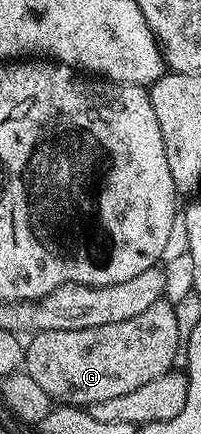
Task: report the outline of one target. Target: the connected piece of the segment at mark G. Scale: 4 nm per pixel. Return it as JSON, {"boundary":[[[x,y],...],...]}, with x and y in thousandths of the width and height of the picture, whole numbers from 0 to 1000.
{"boundary":[[[801,691],[746,700],[726,719],[687,719],[647,737],[587,747],[527,747],[468,756],[408,756],[368,765],[209,760],[154,772],[159,790],[134,790],[119,809],[114,850],[209,892],[244,917],[299,931],[448,940],[473,924],[552,922],[567,912],[622,912],[766,878],[776,869],[851,855],[881,841],[876,813],[896,795],[886,783],[886,737],[876,710],[851,694]]]}

